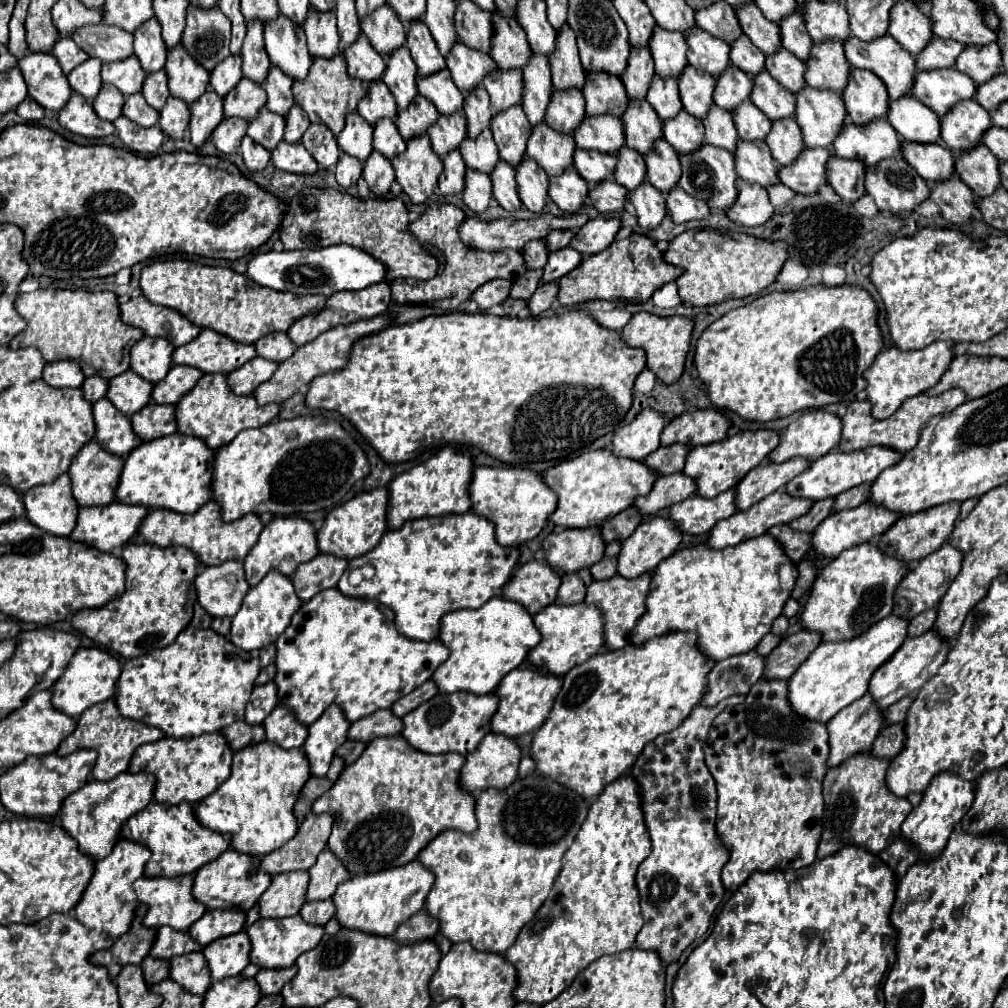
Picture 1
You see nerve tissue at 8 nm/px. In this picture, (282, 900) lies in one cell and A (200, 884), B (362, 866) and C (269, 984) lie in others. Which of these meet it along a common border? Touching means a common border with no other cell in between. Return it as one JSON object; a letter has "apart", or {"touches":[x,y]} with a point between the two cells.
{"A":{"touches":[265,889]},"B":"apart","C":"apart"}

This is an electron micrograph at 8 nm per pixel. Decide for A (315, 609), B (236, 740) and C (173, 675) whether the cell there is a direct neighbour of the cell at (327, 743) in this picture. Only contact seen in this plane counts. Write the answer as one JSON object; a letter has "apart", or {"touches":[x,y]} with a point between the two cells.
{"A":{"touches":[325,710]},"B":"apart","C":"apart"}

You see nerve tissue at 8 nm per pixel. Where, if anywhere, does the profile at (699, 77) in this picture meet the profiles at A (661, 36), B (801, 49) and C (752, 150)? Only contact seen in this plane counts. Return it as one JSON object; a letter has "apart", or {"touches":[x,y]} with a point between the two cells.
{"A":{"touches":[681,71]},"B":"apart","C":"apart"}

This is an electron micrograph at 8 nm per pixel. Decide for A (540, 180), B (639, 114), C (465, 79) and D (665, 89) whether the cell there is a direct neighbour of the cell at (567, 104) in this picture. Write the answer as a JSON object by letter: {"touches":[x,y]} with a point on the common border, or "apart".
{"A":"apart","B":"apart","C":"apart","D":"apart"}

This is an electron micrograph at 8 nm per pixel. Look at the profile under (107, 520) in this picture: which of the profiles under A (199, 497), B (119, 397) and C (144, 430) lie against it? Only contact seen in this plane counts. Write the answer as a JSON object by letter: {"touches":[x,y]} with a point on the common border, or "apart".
{"A":{"touches":[132,504]},"B":"apart","C":"apart"}

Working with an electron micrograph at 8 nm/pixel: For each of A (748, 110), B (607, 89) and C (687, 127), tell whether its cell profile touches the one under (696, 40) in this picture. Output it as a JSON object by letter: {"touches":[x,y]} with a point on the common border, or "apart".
{"A":"apart","B":"apart","C":"apart"}

